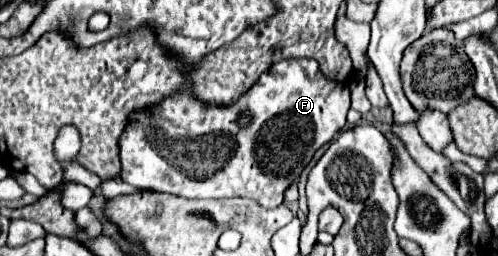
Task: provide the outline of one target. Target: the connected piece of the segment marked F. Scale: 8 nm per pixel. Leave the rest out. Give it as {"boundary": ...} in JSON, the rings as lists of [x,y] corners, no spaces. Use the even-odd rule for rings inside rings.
{"boundary":[[[285,60],[273,64],[255,86],[237,100],[233,106],[211,108],[195,100],[187,90],[159,108],[159,112],[141,112],[129,122],[121,136],[121,180],[145,190],[169,192],[183,198],[251,198],[263,208],[277,208],[283,204],[285,190],[299,180],[303,168],[311,162],[313,154],[327,142],[331,142],[341,128],[349,112],[349,88],[345,84],[323,78],[317,62]],[[249,112],[251,122],[239,126],[239,114]]]}

